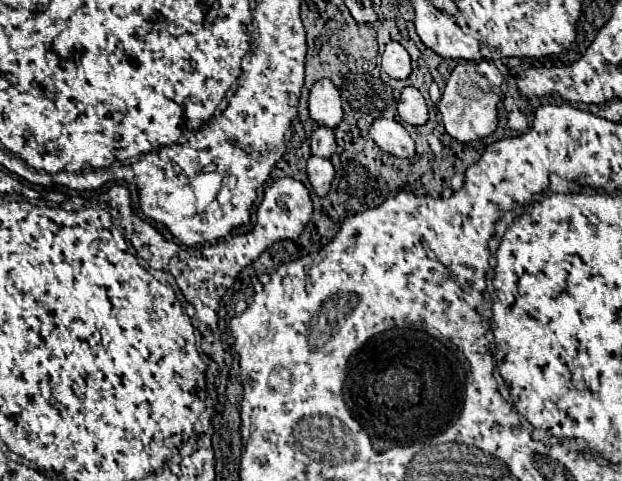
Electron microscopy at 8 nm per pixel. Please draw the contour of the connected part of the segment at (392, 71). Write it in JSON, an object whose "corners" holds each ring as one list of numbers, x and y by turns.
{"corners":[[389,42,385,46,383,70,395,80,405,80,411,74,411,58,399,42]]}

